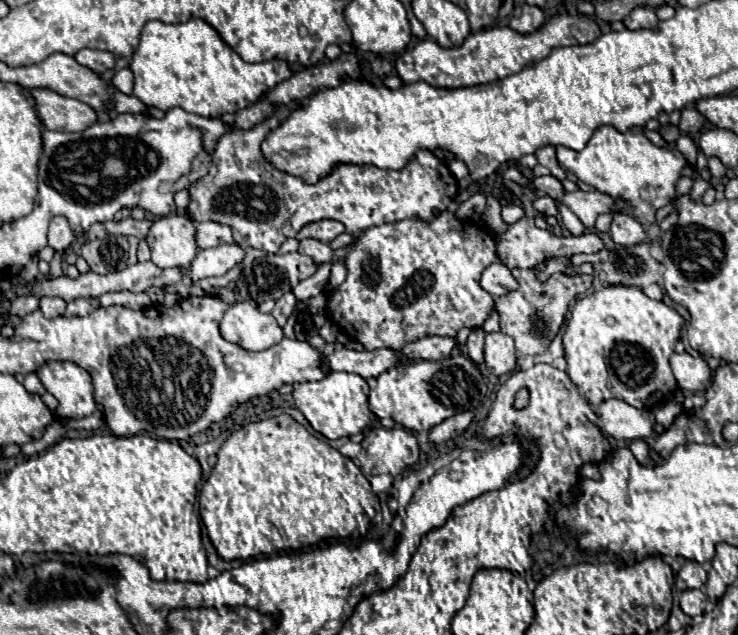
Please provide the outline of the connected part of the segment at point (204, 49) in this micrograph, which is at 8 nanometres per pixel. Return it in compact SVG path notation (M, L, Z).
M192 18L182 24L164 24L158 20L148 22L142 30L140 46L132 56L130 68L134 72L134 92L132 94L140 98L146 106L154 106L164 112L180 106L186 112L192 112L198 116L222 116L228 112L238 112L240 108L254 104L264 92L272 90L276 84L290 78L290 66L284 60L270 60L270 62L258 62L258 64L244 62L220 38L216 30L200 18Z

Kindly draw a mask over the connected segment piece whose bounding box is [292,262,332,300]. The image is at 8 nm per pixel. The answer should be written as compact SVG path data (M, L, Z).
M332 262L328 264L322 264L318 268L318 272L314 276L310 276L308 280L302 280L292 292L298 300L308 300L312 296L318 296L320 292L324 292L328 280L330 280L330 268L332 268Z

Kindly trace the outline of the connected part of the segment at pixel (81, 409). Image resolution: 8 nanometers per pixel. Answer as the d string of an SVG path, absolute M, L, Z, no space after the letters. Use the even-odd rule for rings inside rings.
M48 362L36 372L44 388L58 400L56 418L80 420L96 410L92 376L74 362Z

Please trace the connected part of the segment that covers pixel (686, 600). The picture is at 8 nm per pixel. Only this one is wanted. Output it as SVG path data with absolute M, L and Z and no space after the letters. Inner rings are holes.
M686 590L680 596L680 608L688 616L704 614L706 602L708 602L708 598L706 598L706 594L702 590Z

